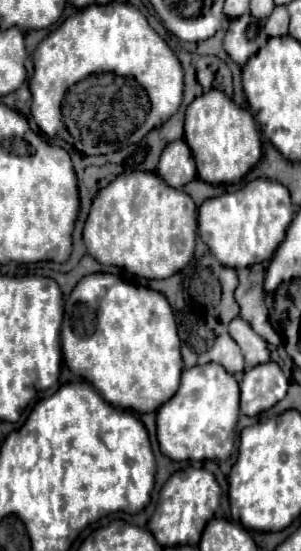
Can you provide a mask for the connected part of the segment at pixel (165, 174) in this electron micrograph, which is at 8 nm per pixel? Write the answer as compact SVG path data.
M175 140L165 146L157 164L157 174L173 188L183 188L197 176L193 156L189 154L189 146L185 146L185 140Z

